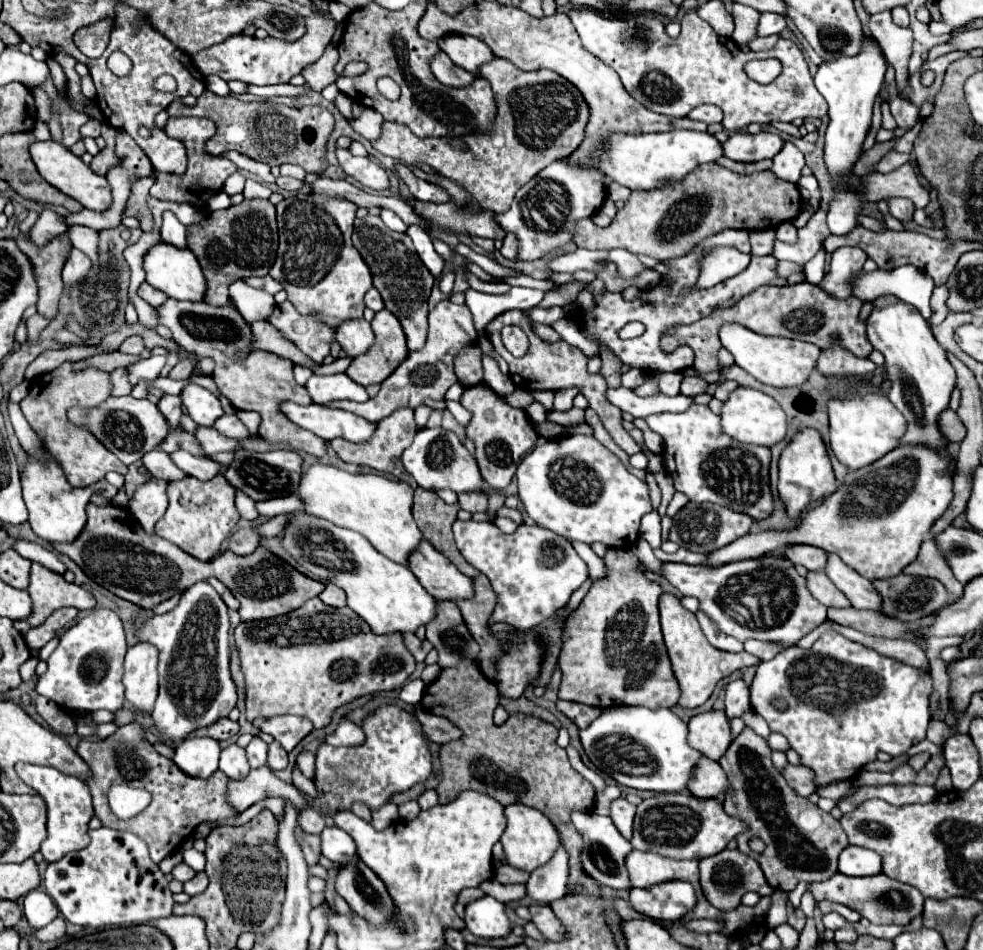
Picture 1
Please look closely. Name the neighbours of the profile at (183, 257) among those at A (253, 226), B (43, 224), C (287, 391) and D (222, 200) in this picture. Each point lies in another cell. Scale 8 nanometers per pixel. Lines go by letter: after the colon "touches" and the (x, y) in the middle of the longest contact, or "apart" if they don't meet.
A: touches (201, 270)
B: apart
C: touches (185, 300)
D: apart

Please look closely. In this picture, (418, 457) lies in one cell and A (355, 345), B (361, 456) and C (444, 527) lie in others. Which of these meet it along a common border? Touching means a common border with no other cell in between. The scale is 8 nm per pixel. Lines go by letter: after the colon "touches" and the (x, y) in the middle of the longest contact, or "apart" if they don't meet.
A: apart
B: touches (402, 462)
C: touches (426, 489)

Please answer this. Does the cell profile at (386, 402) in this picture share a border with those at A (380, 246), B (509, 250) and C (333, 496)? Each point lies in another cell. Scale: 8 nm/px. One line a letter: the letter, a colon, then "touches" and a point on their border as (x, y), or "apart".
A: touches (426, 336)
B: apart
C: apart

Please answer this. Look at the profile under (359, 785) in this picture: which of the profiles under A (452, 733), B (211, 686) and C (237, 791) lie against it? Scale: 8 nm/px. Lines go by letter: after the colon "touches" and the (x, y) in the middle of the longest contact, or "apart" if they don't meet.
A: touches (422, 727)
B: apart
C: touches (302, 797)

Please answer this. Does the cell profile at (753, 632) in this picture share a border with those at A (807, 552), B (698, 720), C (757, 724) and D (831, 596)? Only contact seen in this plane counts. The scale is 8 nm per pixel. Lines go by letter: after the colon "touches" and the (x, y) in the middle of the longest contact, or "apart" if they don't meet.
A: touches (787, 558)
B: apart
C: apart
D: touches (813, 595)

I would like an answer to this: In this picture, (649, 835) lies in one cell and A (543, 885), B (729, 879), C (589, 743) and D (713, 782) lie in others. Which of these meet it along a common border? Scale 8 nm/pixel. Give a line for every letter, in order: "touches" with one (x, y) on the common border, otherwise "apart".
A: apart
B: touches (713, 855)
C: touches (672, 792)
D: touches (699, 797)

